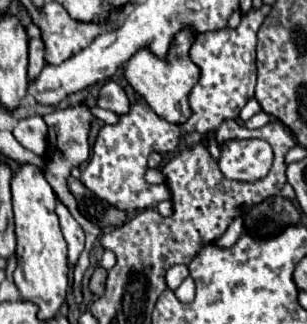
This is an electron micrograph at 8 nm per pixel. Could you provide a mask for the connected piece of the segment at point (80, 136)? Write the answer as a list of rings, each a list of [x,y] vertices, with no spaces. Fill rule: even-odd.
[[[79,103],[79,105],[73,105],[73,107],[67,107],[67,109],[57,109],[49,115],[43,117],[45,123],[49,125],[49,137],[47,137],[47,151],[45,151],[45,157],[47,157],[47,163],[45,163],[45,179],[51,183],[51,187],[55,189],[57,197],[61,199],[61,203],[69,209],[69,213],[79,221],[79,225],[83,227],[85,231],[85,249],[73,269],[73,299],[75,303],[83,303],[83,293],[81,293],[81,283],[83,283],[83,273],[87,271],[89,267],[89,251],[95,243],[95,239],[101,235],[101,227],[97,227],[95,223],[91,223],[89,219],[85,219],[79,209],[77,209],[77,203],[75,203],[75,197],[71,195],[71,191],[67,189],[67,177],[70,176],[72,168],[83,165],[89,155],[91,155],[91,145],[89,145],[89,131],[91,131],[91,121],[95,119],[95,115],[91,113],[89,105],[85,103]]]

